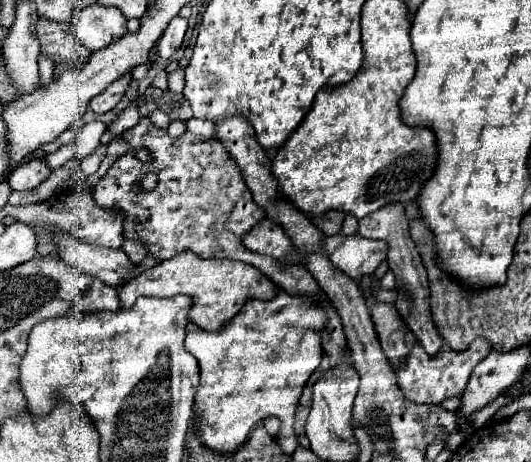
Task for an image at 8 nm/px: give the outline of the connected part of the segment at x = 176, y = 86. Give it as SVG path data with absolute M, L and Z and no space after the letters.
M177 68L173 74L169 74L169 90L171 92L183 92L183 84L185 84L185 80L183 80L183 70L181 68Z

